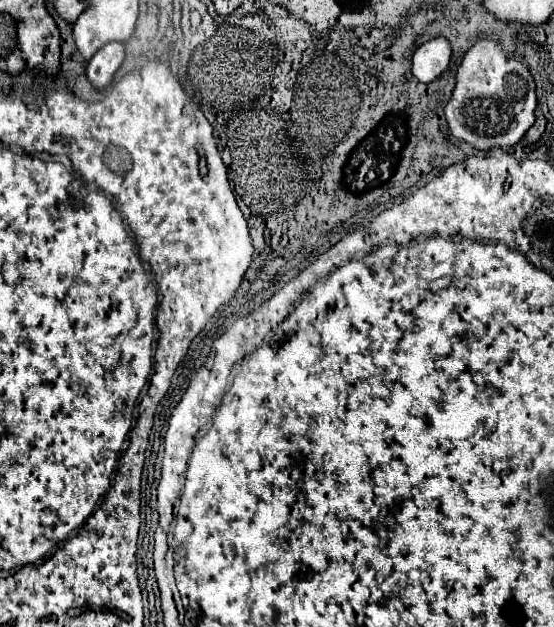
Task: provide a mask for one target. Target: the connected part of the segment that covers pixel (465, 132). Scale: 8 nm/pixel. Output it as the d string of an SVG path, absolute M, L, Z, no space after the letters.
M481 37L463 57L457 69L457 85L451 101L445 105L445 117L451 133L473 145L489 151L493 147L515 145L535 123L535 83L527 67L491 39Z

